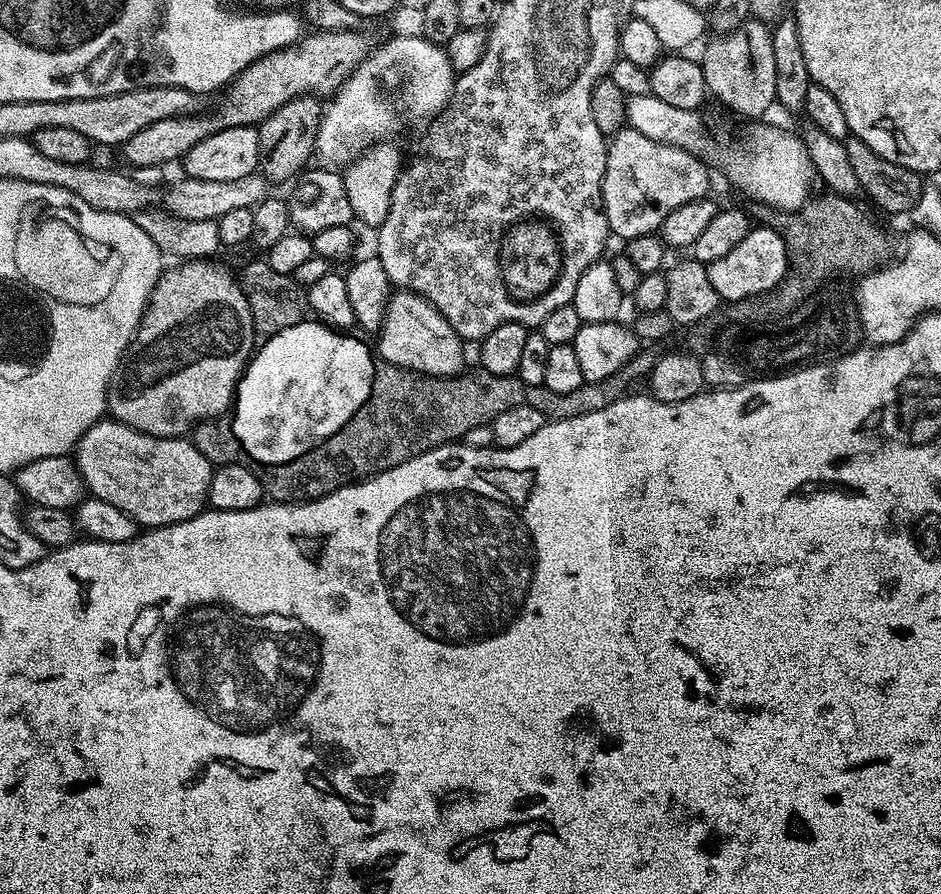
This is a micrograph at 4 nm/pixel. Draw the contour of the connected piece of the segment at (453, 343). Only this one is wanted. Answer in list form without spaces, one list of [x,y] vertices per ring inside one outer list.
[[[396,290],[388,297],[384,321],[378,333],[380,357],[394,366],[409,368],[427,376],[454,376],[465,367],[465,341],[452,329],[450,322],[425,296],[409,290]]]

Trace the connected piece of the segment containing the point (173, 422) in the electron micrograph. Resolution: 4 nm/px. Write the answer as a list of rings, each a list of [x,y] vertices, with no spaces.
[[[189,259],[176,265],[177,268],[169,267],[161,275],[152,291],[136,337],[108,387],[107,411],[111,419],[139,432],[180,438],[201,420],[212,420],[212,414],[224,408],[232,380],[238,379],[244,370],[244,354],[254,333],[248,299],[233,277],[231,280],[207,259]]]

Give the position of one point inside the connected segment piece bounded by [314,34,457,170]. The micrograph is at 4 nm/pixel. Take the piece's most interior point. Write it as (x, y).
(408, 79)

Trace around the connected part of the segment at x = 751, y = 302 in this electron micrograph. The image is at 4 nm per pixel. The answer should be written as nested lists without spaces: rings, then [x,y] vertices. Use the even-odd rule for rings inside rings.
[[[829,191],[823,195],[813,195],[793,212],[759,202],[747,205],[746,211],[757,225],[773,228],[784,240],[790,271],[778,287],[768,291],[768,300],[751,296],[717,308],[716,315],[720,317],[720,324],[736,324],[736,320],[744,320],[744,324],[760,324],[760,320],[769,320],[774,326],[780,326],[787,316],[795,314],[796,304],[816,292],[814,282],[819,282],[821,278],[835,277],[837,280],[853,281],[889,266],[893,259],[892,240],[884,233],[883,226],[856,198]]]

